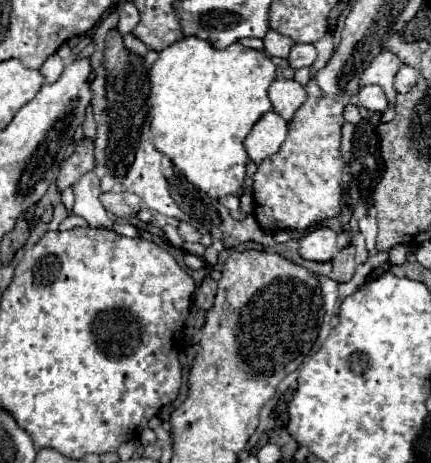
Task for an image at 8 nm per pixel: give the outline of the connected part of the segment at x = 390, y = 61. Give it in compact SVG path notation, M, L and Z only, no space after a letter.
M382 50L380 56L376 56L376 60L360 74L360 88L368 86L368 84L378 84L384 88L384 92L388 96L389 106L382 112L381 120L384 123L392 121L396 115L396 90L392 86L392 80L396 76L396 72L400 70L400 66L402 66L402 62L394 52Z

